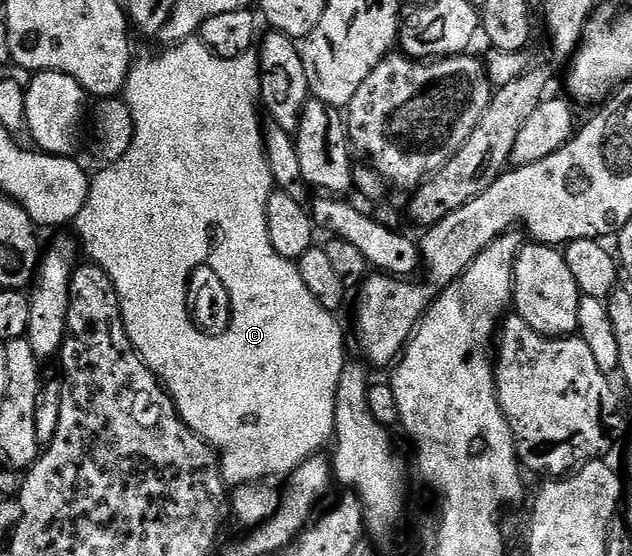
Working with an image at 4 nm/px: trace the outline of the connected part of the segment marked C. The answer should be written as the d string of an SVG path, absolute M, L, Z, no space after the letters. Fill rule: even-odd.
M198 38L184 40L162 51L166 52L159 56L146 56L139 64L137 61L131 67L126 79L124 99L130 107L134 123L132 146L116 163L105 165L100 169L102 171L93 175L88 198L84 202L84 208L74 219L72 228L80 241L81 251L86 251L90 255L87 257L104 269L108 278L112 278L122 321L132 346L144 363L154 371L159 384L170 393L180 418L184 418L190 429L218 453L223 480L230 486L258 484L269 481L266 479L277 472L293 472L308 457L319 455L325 449L322 447L326 443L331 443L335 435L336 386L348 362L346 336L338 325L338 316L325 309L305 286L297 263L280 258L280 254L272 250L272 242L268 238L266 203L274 187L266 158L264 124L263 121L258 121L260 93L257 55L248 51L231 60L225 60L213 56L208 46ZM197 272L204 275L202 284L193 280Z

